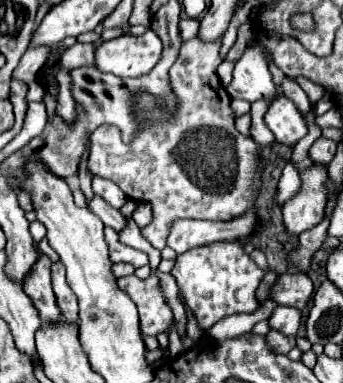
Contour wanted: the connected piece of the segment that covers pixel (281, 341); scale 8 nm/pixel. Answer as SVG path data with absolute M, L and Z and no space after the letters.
M271 330L265 338L267 338L269 346L271 346L275 352L283 352L283 354L287 354L287 352L295 346L295 336L285 336L285 334L277 332L277 330Z

